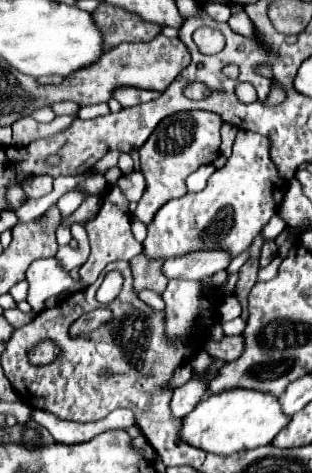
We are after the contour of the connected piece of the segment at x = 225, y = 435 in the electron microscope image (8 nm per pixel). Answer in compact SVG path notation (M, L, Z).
M235 387L217 395L205 397L189 415L183 417L181 439L193 447L199 447L217 455L231 455L245 449L269 445L275 435L289 423L289 415L281 411L279 399L265 391L253 391Z

